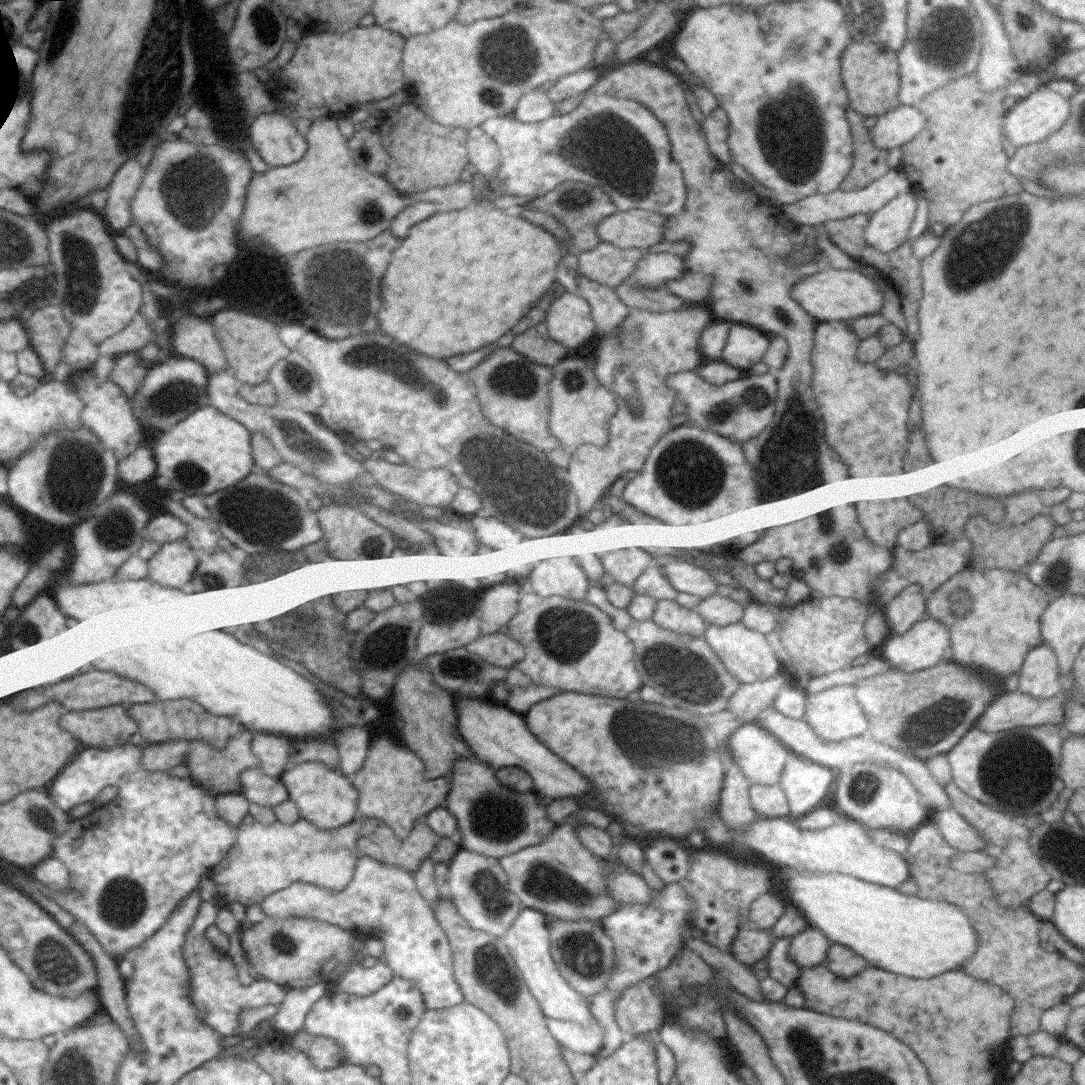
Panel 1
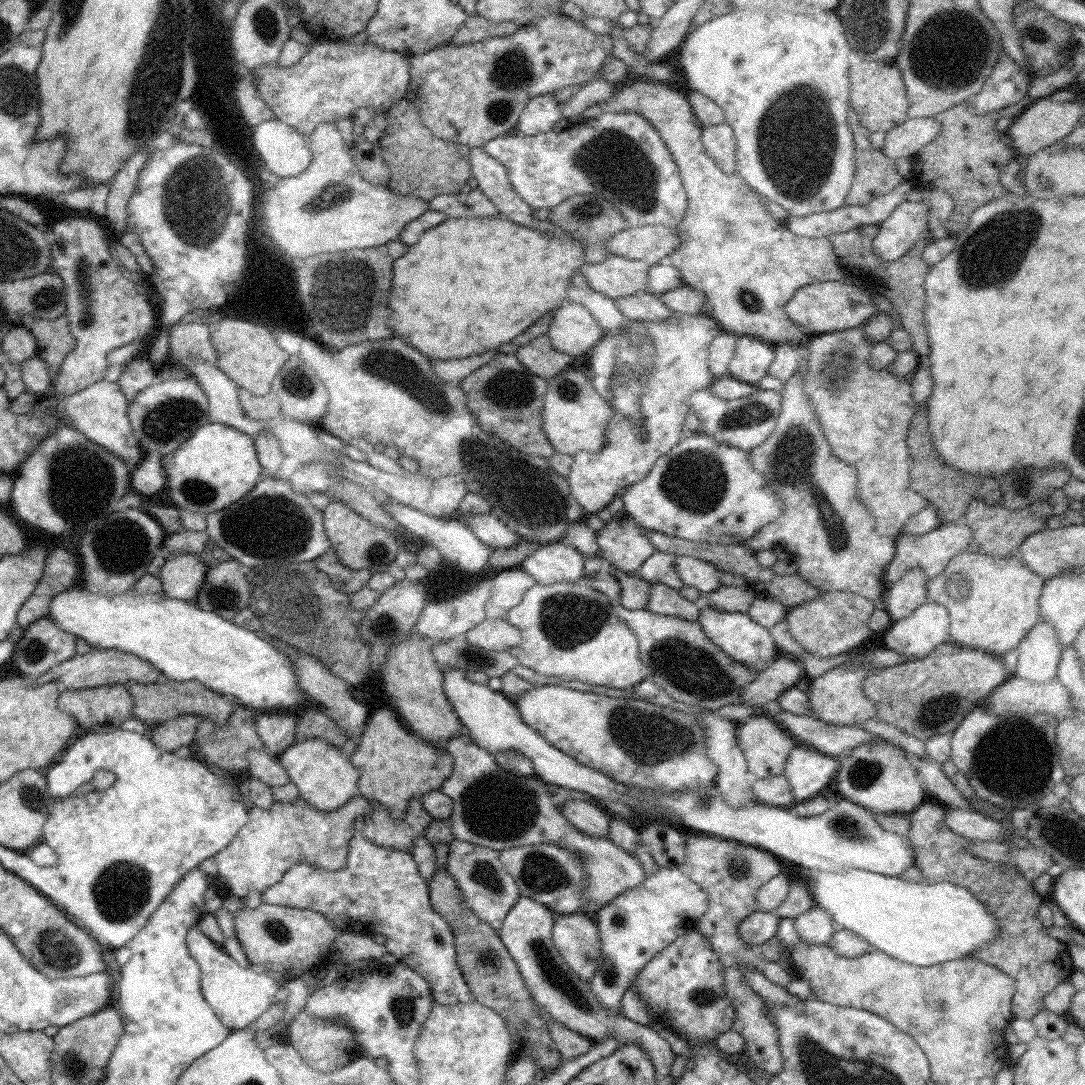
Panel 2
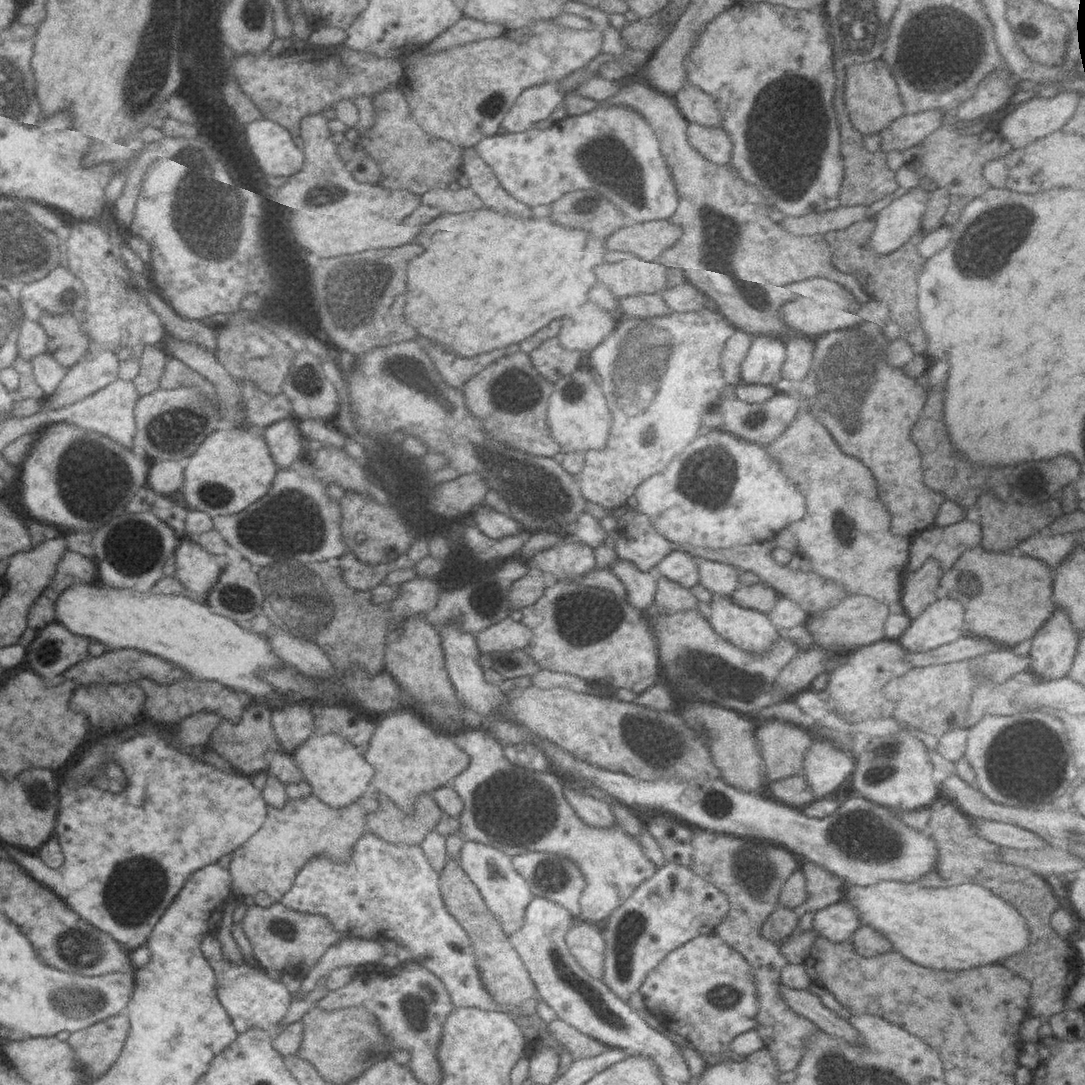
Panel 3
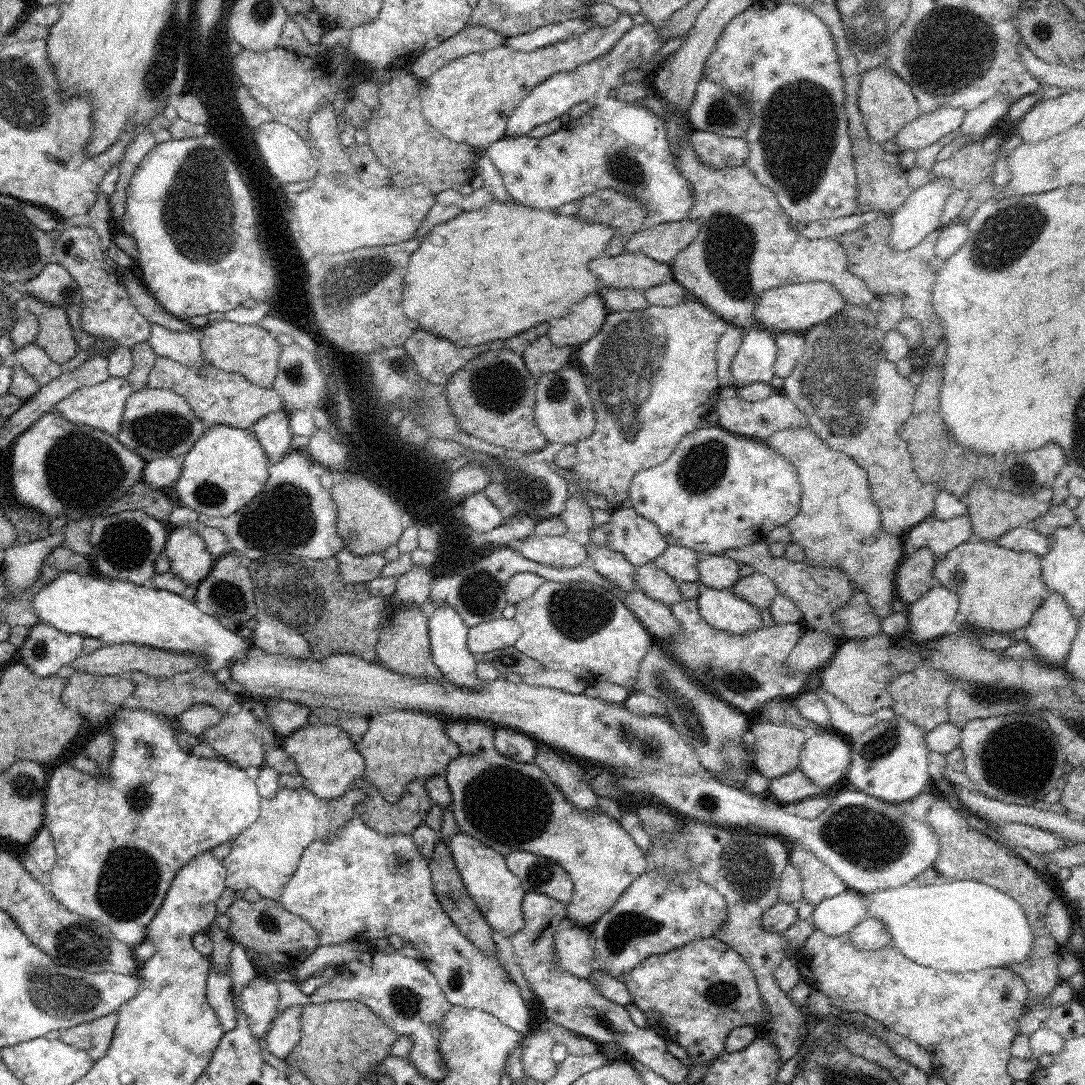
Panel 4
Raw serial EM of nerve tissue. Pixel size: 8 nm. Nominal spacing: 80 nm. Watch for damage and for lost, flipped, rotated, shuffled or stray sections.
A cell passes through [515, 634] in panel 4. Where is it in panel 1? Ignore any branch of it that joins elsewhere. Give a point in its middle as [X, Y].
[501, 650]

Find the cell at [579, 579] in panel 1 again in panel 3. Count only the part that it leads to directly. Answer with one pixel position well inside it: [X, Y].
[570, 560]

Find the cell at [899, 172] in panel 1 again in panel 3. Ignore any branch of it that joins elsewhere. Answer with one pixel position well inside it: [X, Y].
[816, 225]

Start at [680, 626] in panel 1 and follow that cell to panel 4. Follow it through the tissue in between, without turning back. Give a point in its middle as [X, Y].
[653, 582]

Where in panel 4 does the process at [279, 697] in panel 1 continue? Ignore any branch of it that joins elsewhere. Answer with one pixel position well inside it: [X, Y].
[117, 612]

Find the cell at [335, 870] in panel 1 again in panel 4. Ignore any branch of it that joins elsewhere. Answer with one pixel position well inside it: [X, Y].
[265, 858]

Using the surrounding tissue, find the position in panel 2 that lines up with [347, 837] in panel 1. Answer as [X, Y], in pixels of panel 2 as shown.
[344, 826]

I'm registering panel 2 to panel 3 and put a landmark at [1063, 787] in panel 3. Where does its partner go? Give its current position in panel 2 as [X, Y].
[1052, 785]

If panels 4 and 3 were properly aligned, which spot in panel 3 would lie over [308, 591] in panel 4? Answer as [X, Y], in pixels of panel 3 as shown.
[319, 593]

